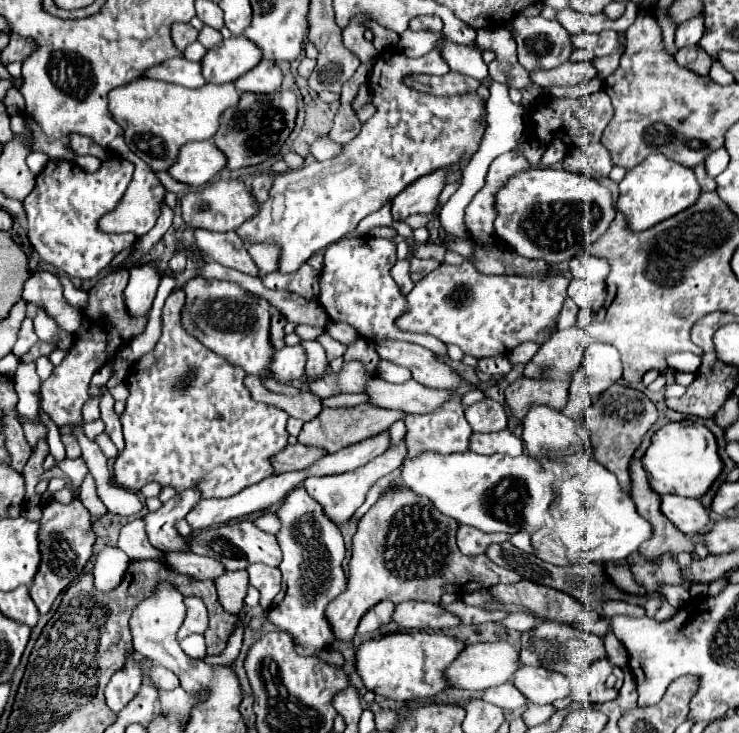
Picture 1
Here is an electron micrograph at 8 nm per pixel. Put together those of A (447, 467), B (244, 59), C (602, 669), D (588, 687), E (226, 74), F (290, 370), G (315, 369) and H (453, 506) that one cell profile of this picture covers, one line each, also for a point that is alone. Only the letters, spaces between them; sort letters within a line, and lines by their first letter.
A H
B E
C D
F
G

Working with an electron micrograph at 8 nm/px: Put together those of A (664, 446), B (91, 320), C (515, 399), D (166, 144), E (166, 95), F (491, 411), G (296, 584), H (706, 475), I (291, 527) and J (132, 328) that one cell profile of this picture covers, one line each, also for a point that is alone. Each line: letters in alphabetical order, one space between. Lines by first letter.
A H
B J
C
D E
F
G I

